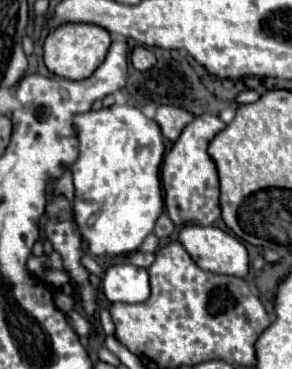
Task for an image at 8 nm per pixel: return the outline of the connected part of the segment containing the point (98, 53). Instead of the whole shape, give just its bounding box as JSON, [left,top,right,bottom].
[45,22,111,80]

